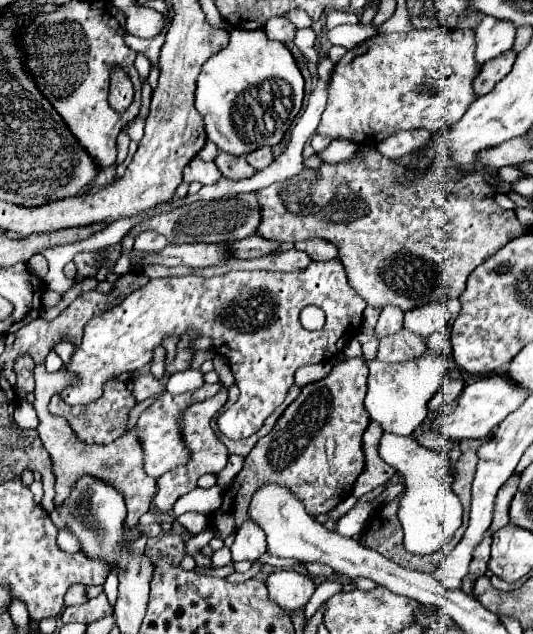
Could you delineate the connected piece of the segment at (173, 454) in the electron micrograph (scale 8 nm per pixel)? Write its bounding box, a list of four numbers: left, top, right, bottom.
[136,384,222,478]

